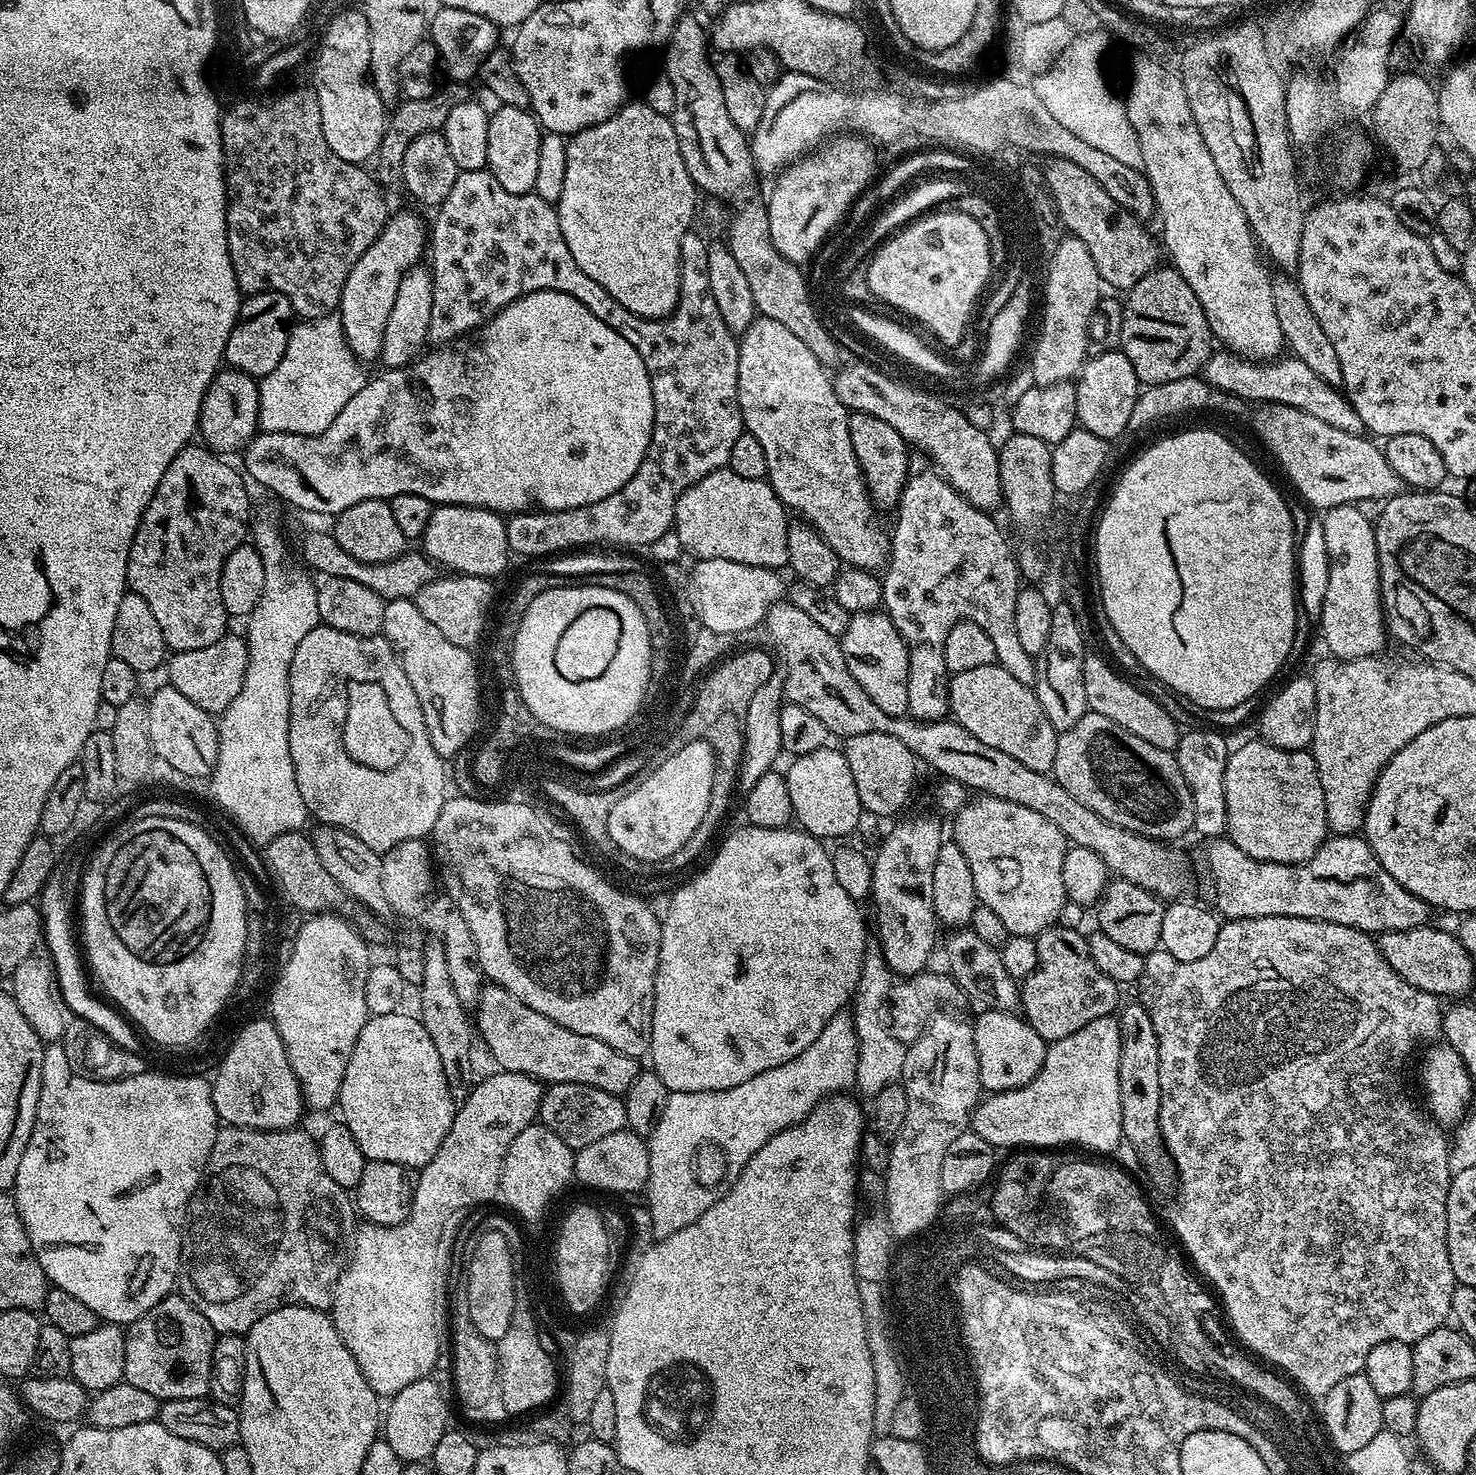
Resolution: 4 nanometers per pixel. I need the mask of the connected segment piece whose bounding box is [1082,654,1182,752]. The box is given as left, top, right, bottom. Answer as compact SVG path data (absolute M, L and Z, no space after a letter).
M1085 655L1082 678L1086 686L1086 702L1089 709L1102 714L1102 718L1110 718L1110 722L1122 726L1122 730L1130 730L1130 734L1142 738L1142 742L1158 746L1158 750L1175 750L1182 735L1180 725L1174 722L1174 718L1170 718L1168 711L1149 692L1145 692L1127 675L1121 674L1109 664L1100 656Z

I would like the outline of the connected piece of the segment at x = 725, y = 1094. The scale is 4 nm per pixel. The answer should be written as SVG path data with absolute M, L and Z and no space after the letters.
M841 1010L826 1022L822 1034L798 1054L798 1058L790 1058L790 1062L782 1062L782 1066L774 1066L770 1070L762 1070L762 1074L754 1074L742 1086L730 1086L730 1090L706 1090L705 1092L673 1092L666 1102L666 1110L662 1110L662 1118L658 1118L658 1126L654 1126L651 1136L647 1137L648 1157L650 1158L650 1174L646 1185L648 1192L648 1216L652 1219L652 1232L656 1240L670 1238L682 1226L690 1226L716 1200L721 1200L725 1192L742 1174L746 1162L774 1134L795 1124L804 1123L805 1118L819 1104L830 1096L844 1094L856 1082L858 1070L858 1046L856 1031L851 1015Z

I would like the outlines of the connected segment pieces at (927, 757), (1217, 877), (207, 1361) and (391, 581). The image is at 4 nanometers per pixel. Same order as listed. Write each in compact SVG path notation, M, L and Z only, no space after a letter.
M791 602L772 604L766 617L767 628L769 638L777 644L775 655L785 668L784 694L787 703L810 710L814 718L826 722L833 737L890 734L898 738L898 742L902 742L902 746L906 746L917 761L924 763L925 760L934 771L941 772L939 775L943 779L958 782L966 790L972 791L973 788L976 791L973 793L1014 802L1042 814L1042 818L1054 822L1054 826L1058 826L1058 830L1062 830L1075 847L1094 850L1094 854L1101 856L1113 877L1134 882L1165 902L1181 899L1184 891L1191 886L1192 872L1176 846L1106 822L1094 814L1094 810L1082 806L1082 802L1072 797L1049 773L1030 770L1030 766L1022 766L1018 758L1010 758L1010 754L1002 754L1002 750L986 746L986 742L974 738L974 734L957 724L955 719L925 722L914 720L907 714L887 716L878 710L870 694L866 694L866 690L858 686L854 674L850 674L839 639L826 634L826 630L822 630L822 626L806 614L806 610L798 610L798 606Z
M1329 835L1324 845L1306 862L1301 864L1271 864L1242 854L1227 838L1216 838L1208 848L1208 876L1212 879L1212 892L1216 895L1214 908L1221 917L1230 920L1262 918L1263 916L1285 916L1334 922L1342 926L1357 928L1369 934L1401 932L1423 928L1429 923L1430 905L1422 898L1410 894L1402 882L1386 874L1386 866L1378 862L1374 850L1363 835Z
M169 1294L158 1301L149 1312L142 1314L142 1318L127 1325L124 1341L126 1342L124 1380L130 1386L138 1386L138 1390L146 1390L146 1394L154 1394L154 1398L161 1402L209 1395L214 1333L210 1322L206 1322L204 1315L183 1296Z
M308 532L304 536L304 541L300 544L300 552L304 555L304 560L313 568L313 573L321 572L321 577L327 578L350 578L354 582L362 582L362 586L374 590L385 602L390 600L410 600L415 598L418 590L426 586L431 580L437 579L438 568L433 564L423 551L405 550L398 558L387 560L384 564L374 562L362 562L354 558L354 554L346 554L342 546L338 546L335 535L328 532Z

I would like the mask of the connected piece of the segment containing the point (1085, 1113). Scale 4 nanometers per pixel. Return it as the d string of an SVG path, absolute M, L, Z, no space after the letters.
M1115 1015L1103 1016L1094 1022L1090 1022L1090 1026L1082 1026L1082 1030L1074 1030L1074 1034L1070 1034L1061 1040L1051 1041L1047 1045L1044 1054L1044 1064L1038 1070L1036 1077L1032 1079L1030 1084L1015 1088L1009 1092L994 1092L985 1095L980 1103L976 1106L976 1111L971 1113L970 1128L971 1131L978 1133L982 1138L986 1138L986 1142L990 1142L993 1148L1003 1150L1003 1148L1012 1148L1008 1150L1020 1150L1025 1146L1031 1146L1036 1150L1052 1150L1057 1146L1072 1146L1068 1144L1081 1144L1084 1148L1097 1148L1100 1152L1112 1152L1124 1140L1124 1131L1122 1130L1122 1098L1120 1097L1120 1086L1118 1082L1118 1070L1120 1066L1120 1055L1122 1054L1122 1034L1120 1033L1120 1021Z

